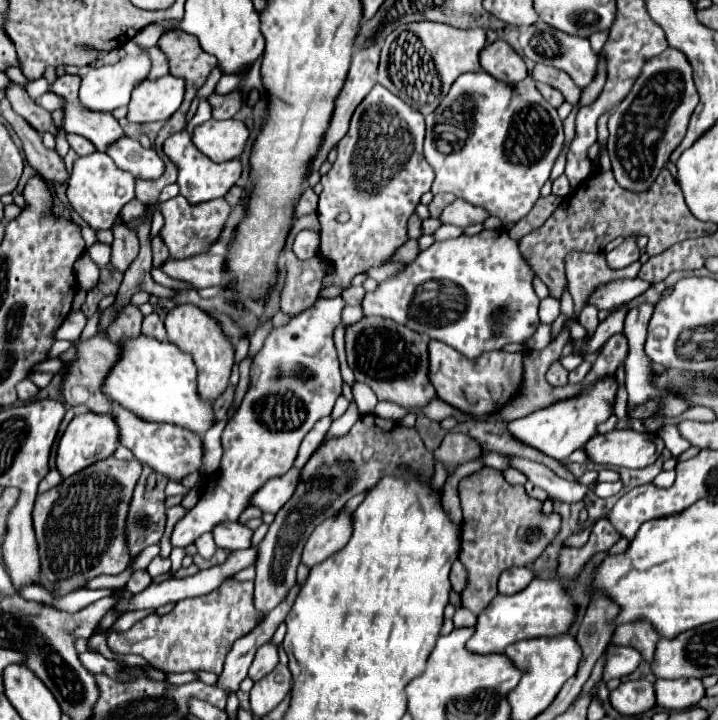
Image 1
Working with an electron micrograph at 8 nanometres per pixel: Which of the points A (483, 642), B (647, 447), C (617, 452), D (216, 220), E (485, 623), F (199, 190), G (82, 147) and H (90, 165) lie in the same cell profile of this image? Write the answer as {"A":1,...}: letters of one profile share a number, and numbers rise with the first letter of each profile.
{"A":1,"B":2,"C":2,"D":3,"E":1,"F":4,"G":5,"H":6}

